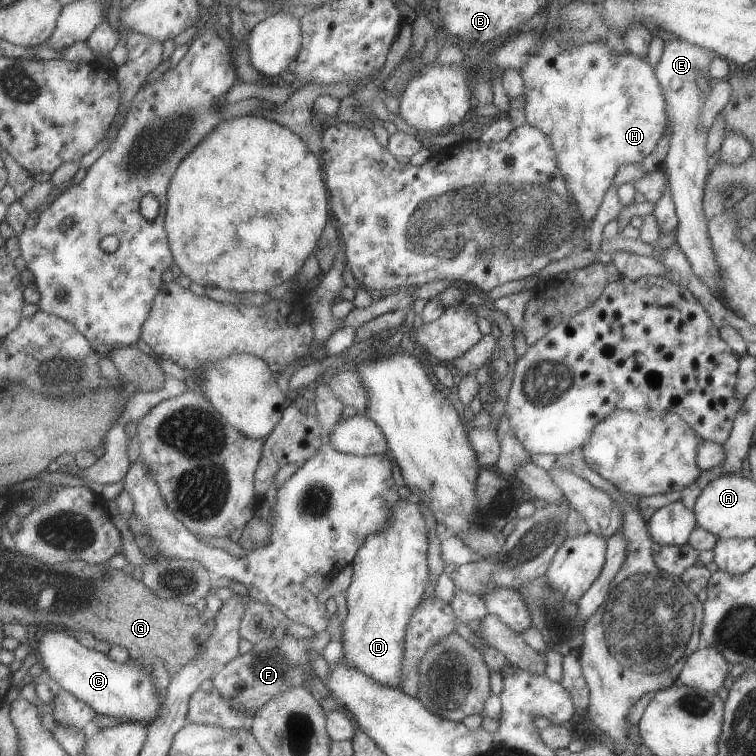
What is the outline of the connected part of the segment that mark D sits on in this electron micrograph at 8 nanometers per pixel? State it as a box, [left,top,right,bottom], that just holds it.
[343,493,430,687]

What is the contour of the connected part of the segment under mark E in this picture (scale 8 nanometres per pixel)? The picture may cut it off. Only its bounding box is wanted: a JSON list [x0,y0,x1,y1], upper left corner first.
[655,38,721,296]

